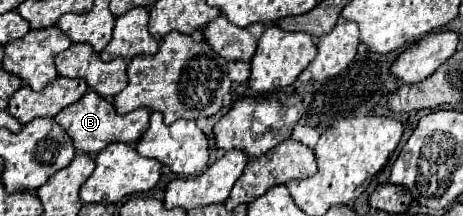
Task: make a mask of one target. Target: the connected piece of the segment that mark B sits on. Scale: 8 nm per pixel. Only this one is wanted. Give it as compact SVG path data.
M88 92L88 94L84 94L84 98L80 98L80 102L60 110L60 114L54 120L66 130L68 136L72 136L76 150L82 150L86 154L94 154L94 152L104 150L112 142L124 142L124 144L138 142L140 136L148 128L150 110L148 108L138 108L134 112L128 112L128 114L120 116L120 114L116 114L114 106L108 100L104 100L102 96L98 96L94 92Z

